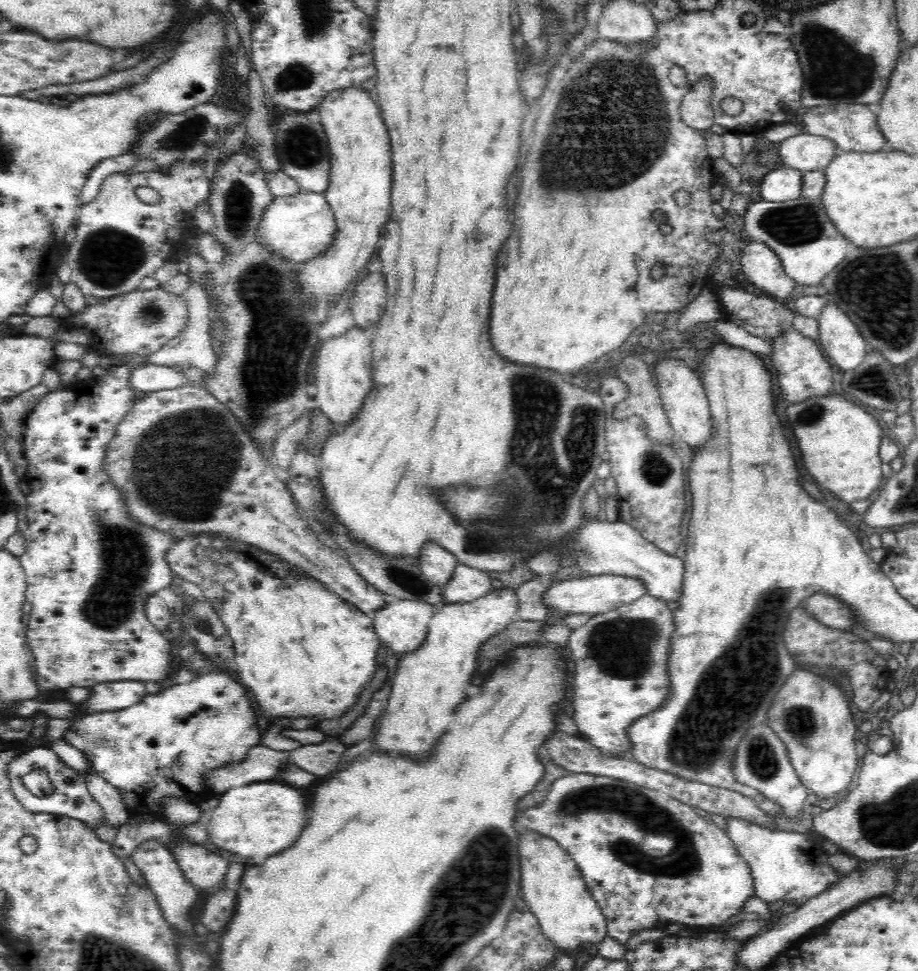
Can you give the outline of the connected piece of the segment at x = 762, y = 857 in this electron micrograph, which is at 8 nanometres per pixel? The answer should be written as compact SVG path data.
M725 817L721 823L728 834L728 838L734 844L736 851L742 859L750 866L756 898L765 901L767 904L774 901L785 901L786 904L798 903L799 906L806 904L810 899L826 892L838 879L844 878L831 868L828 864L818 864L818 858L810 856L811 845L808 844L807 834L776 831L776 829L766 829L759 824L752 824L741 818Z

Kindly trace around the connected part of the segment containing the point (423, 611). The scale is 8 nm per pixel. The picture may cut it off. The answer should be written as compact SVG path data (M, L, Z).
M388 598L382 608L373 613L374 628L381 642L391 648L394 653L407 654L415 651L426 638L428 626L436 608L422 599Z

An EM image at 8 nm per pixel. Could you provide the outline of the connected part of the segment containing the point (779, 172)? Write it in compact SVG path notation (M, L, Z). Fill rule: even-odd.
M780 166L770 170L760 185L760 195L766 202L796 200L802 195L803 171Z

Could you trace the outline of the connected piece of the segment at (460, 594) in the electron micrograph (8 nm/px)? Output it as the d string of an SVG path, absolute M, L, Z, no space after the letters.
M458 562L450 580L443 586L443 600L446 604L463 603L494 590L487 571L478 570Z

